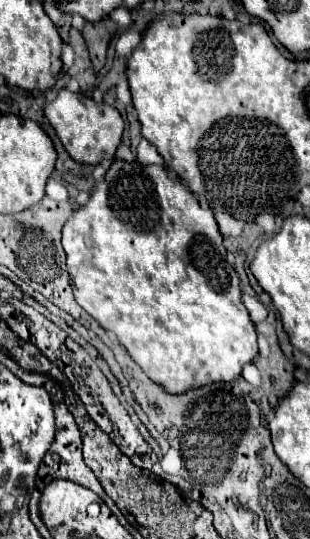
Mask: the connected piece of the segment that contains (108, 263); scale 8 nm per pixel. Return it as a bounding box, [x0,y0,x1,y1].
[62,161,258,395]

